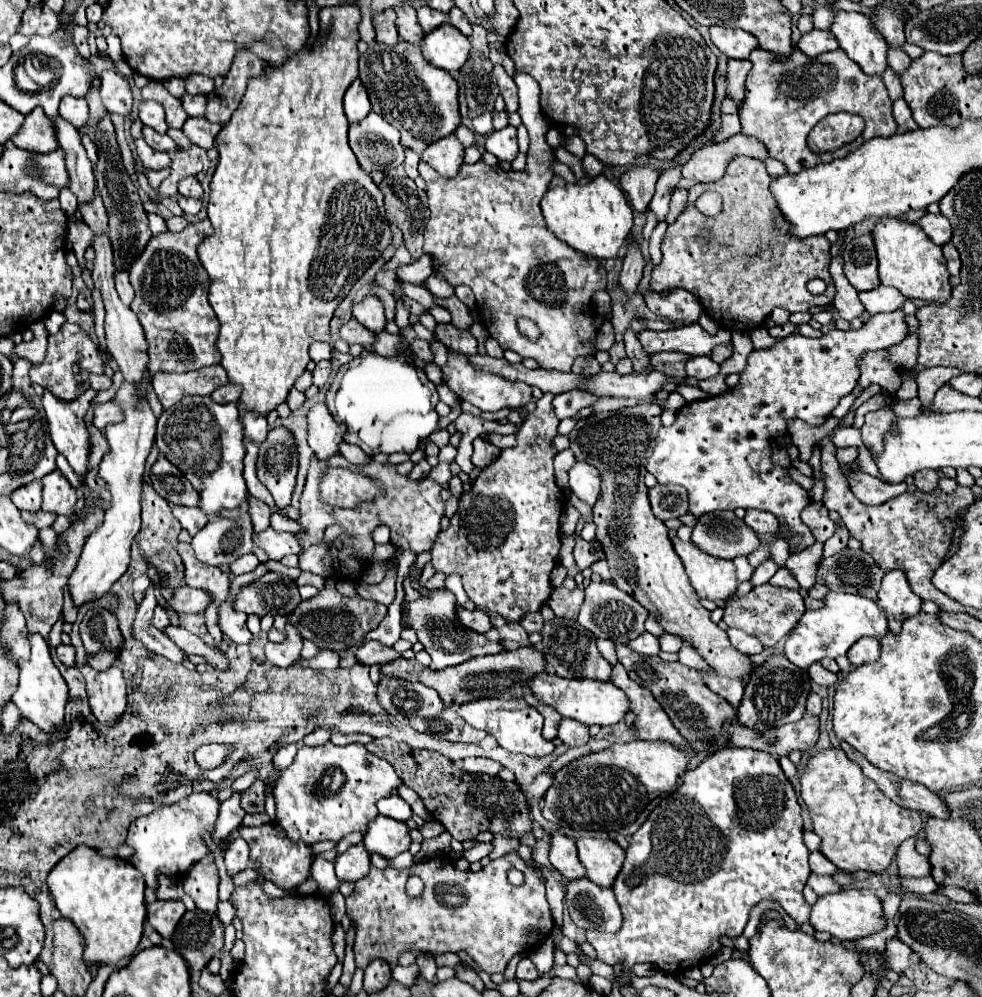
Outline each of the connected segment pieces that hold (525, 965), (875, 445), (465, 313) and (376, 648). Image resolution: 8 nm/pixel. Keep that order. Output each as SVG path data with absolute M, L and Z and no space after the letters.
M522 958L520 964L518 964L518 970L516 970L516 978L536 980L536 978L538 978L538 968L536 968L536 964L534 964L530 958Z
M882 408L882 410L866 414L866 422L862 426L862 440L866 442L866 446L870 446L870 450L874 452L882 450L884 434L892 428L894 420L896 416L890 408Z
M452 296L448 300L438 300L436 298L436 304L444 306L452 314L452 326L456 326L458 330L468 330L474 324L474 320L470 316L470 310L456 296Z
M366 642L356 650L356 660L364 666L372 666L372 664L386 664L390 660L400 658L400 654L394 648L382 646L380 642Z

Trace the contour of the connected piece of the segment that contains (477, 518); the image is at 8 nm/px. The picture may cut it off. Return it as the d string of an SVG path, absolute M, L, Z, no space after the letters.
M544 394L536 402L536 410L530 412L518 430L518 446L504 448L502 454L484 468L472 490L462 494L458 514L450 520L450 528L438 534L434 548L430 550L436 572L444 572L446 576L458 574L462 578L462 586L468 598L476 604L476 608L484 612L496 612L506 622L520 622L528 612L538 612L552 594L550 572L558 564L560 550L560 514L564 508L564 494L554 482L552 468L552 440L556 438L558 418L552 408L554 394Z

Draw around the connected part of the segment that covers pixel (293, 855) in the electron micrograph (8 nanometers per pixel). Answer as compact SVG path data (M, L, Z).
M264 824L258 828L240 826L240 836L250 846L250 862L258 864L266 876L266 880L272 880L276 886L292 890L300 886L310 876L310 864L312 864L312 850L306 844L296 844L286 838L286 832L278 824Z

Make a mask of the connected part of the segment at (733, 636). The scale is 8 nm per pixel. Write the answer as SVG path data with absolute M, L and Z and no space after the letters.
M728 628L728 638L730 638L732 646L742 654L758 654L764 648L754 636L748 636L746 632L736 630L736 628Z

